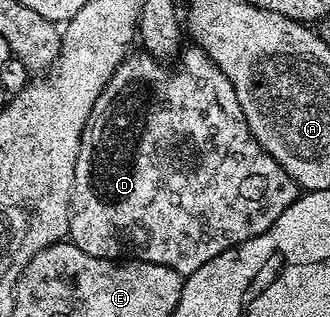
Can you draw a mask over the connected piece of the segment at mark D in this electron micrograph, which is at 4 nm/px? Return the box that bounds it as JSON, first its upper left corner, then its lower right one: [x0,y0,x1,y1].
[69,47,276,275]

